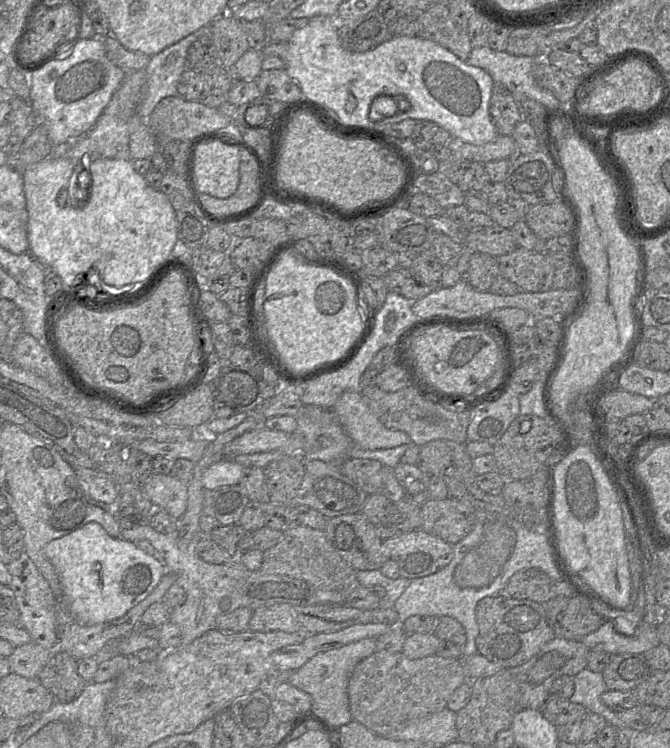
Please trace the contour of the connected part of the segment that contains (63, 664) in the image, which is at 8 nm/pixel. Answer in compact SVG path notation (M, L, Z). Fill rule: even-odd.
M56 649L37 676L56 701L69 703L83 692L87 682L78 673L78 661L69 653Z

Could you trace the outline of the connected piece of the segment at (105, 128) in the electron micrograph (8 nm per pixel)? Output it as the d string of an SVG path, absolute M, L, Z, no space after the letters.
M145 68L135 72L127 73L124 81L113 94L109 104L104 109L101 116L93 125L87 134L78 137L71 143L71 147L65 157L76 161L76 167L70 177L68 184L69 190L75 182L77 173L87 168L89 173L90 158L108 158L108 159L130 159L129 140L131 135L146 122L140 117L140 105L146 97L148 91L148 77Z

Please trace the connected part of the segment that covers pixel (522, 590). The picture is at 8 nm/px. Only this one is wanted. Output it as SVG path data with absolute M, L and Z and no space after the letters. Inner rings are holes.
M527 568L515 573L499 593L504 597L544 603L555 596L552 579L539 568Z

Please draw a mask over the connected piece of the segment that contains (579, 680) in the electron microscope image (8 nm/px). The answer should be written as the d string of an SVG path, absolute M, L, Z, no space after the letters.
M584 668L573 676L572 680L574 692L569 698L570 701L583 705L588 712L603 716L608 725L625 728L617 716L617 711L606 706L601 699L601 695L607 690L602 672Z

